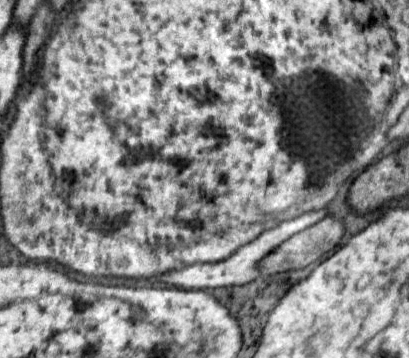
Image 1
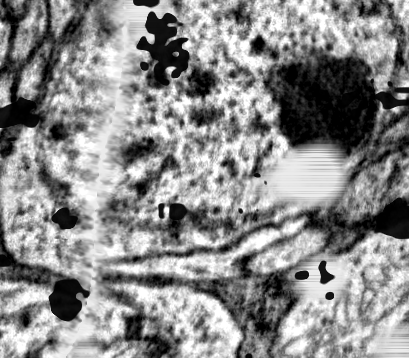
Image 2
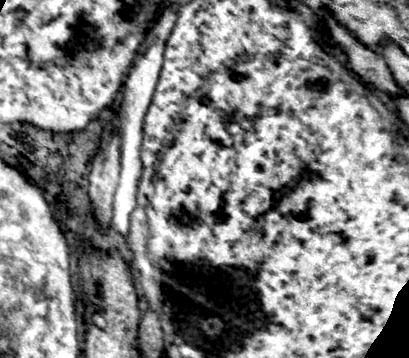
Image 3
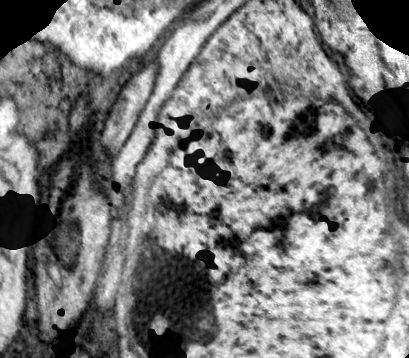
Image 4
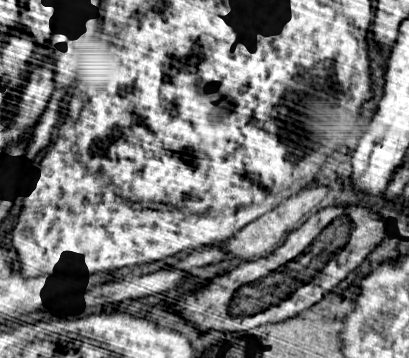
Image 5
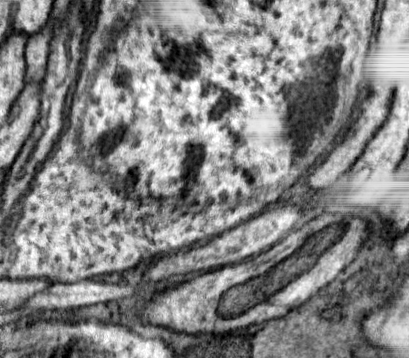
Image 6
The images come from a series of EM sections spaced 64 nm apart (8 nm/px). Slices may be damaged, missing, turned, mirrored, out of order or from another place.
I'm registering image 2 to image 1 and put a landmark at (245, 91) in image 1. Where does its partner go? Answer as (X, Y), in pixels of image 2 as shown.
(249, 77)

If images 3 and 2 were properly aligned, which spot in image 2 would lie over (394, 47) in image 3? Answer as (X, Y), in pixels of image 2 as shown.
(2, 80)

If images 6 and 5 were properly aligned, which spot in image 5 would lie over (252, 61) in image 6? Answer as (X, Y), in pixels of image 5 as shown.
(249, 63)

